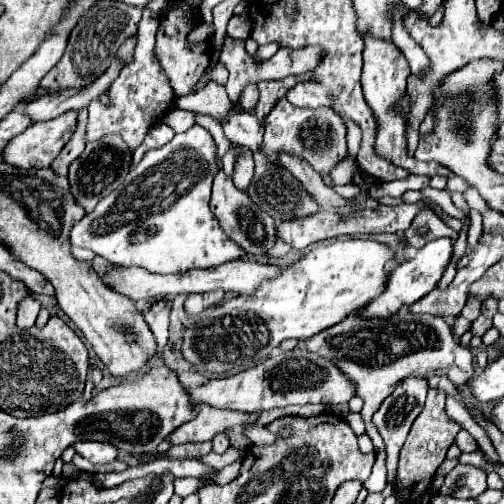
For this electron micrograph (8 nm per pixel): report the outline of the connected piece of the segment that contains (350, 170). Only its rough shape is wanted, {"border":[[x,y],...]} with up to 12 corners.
{"border":[[345,155],[333,169],[335,185],[345,185],[353,179],[355,159]]}

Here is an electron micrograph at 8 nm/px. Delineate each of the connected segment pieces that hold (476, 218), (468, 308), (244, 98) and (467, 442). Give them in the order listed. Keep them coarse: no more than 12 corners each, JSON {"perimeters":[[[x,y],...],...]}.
{"perimeters":[[[470,209],[468,243],[477,245],[483,229],[481,214]],[[468,299],[461,315],[473,322],[481,314],[481,302]],[[247,85],[241,93],[241,107],[251,109],[259,99],[257,85]],[[465,429],[457,433],[461,451],[477,451],[479,447]]]}

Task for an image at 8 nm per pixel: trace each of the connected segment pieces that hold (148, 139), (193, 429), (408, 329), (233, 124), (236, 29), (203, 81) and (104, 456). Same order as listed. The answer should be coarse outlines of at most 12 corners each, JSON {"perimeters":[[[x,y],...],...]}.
{"perimeters":[[[165,123],[155,124],[133,151],[131,167],[144,153],[158,149],[174,137]],[[199,407],[175,429],[173,445],[209,441],[217,433],[257,423],[257,413]],[[347,317],[305,341],[355,381],[375,447],[363,487],[385,489],[375,409],[407,377],[473,375],[445,319]],[[231,113],[223,131],[231,143],[259,151],[263,123],[255,113]],[[247,15],[231,17],[227,35],[247,39],[251,19]],[[218,62],[215,68],[203,74],[195,85],[195,92],[209,81],[225,85],[228,70]],[[75,443],[77,455],[97,465],[115,461],[113,445]]]}

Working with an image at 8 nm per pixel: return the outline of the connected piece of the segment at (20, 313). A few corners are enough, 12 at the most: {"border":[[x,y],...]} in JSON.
{"border":[[25,297],[17,307],[17,325],[33,327],[41,305]]}

